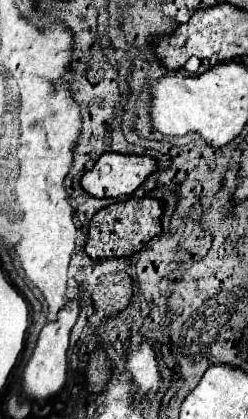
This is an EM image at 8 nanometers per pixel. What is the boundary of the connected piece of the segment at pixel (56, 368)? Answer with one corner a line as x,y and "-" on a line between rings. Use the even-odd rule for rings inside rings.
67,300
67,304
59,310
57,314
57,320
55,322
49,322
45,324
45,328
41,330
39,334
39,340
37,340
37,346
23,370
23,392
25,396
29,396
31,400
37,400
37,402
43,402
51,396
55,396
65,380
67,380
67,350
69,350
69,336
71,336
71,330
77,322
81,314
81,304
77,300

